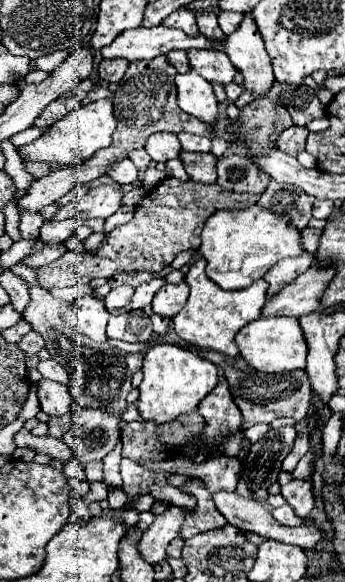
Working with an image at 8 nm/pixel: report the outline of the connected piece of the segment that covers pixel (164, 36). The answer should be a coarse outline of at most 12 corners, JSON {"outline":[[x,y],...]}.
{"outline":[[135,28],[105,46],[103,58],[151,60],[171,50],[213,48],[203,34]]}

